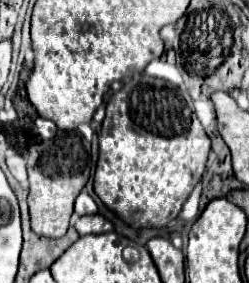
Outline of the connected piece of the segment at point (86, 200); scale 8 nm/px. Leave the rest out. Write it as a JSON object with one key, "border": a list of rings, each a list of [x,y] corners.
{"border":[[[81,191],[75,199],[75,215],[91,215],[95,211],[97,211],[95,201],[85,191]]]}

